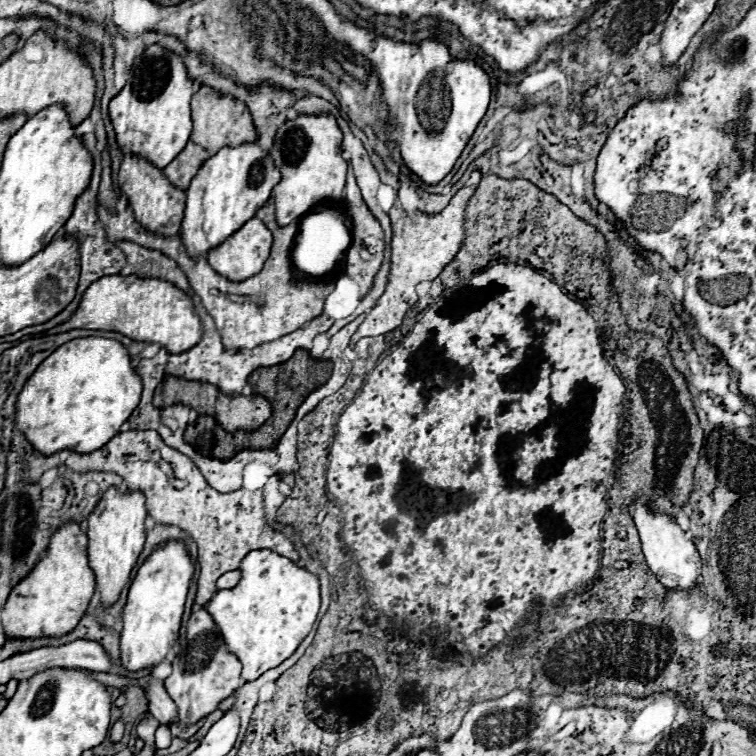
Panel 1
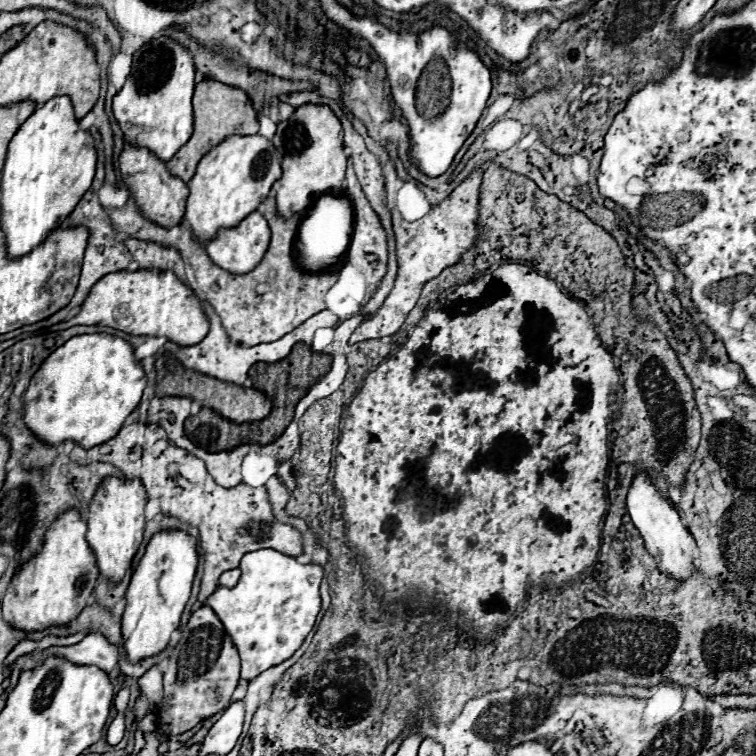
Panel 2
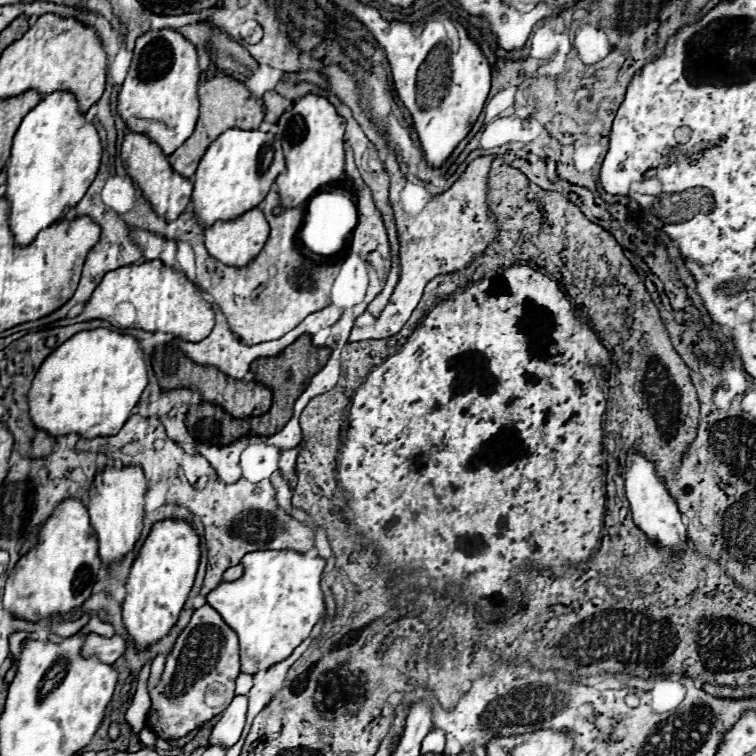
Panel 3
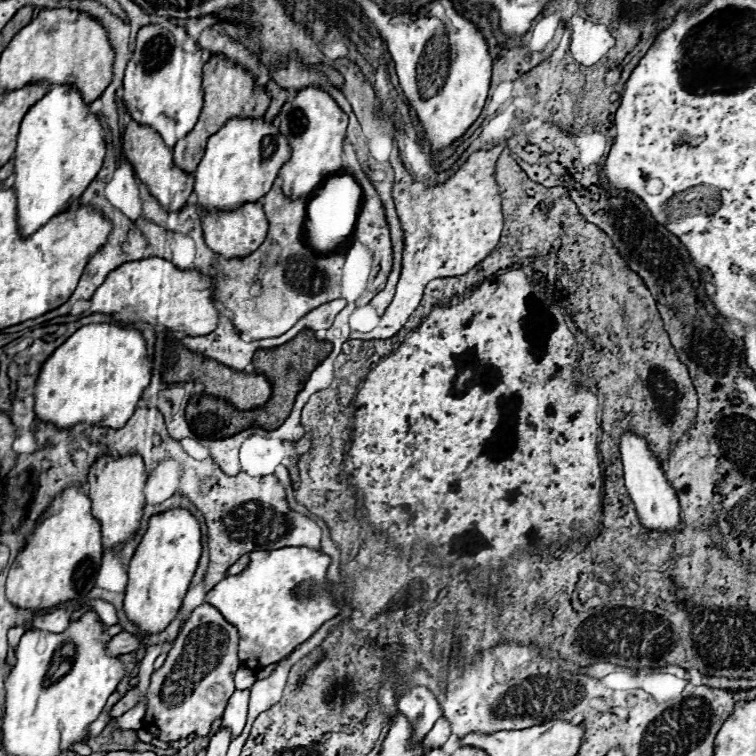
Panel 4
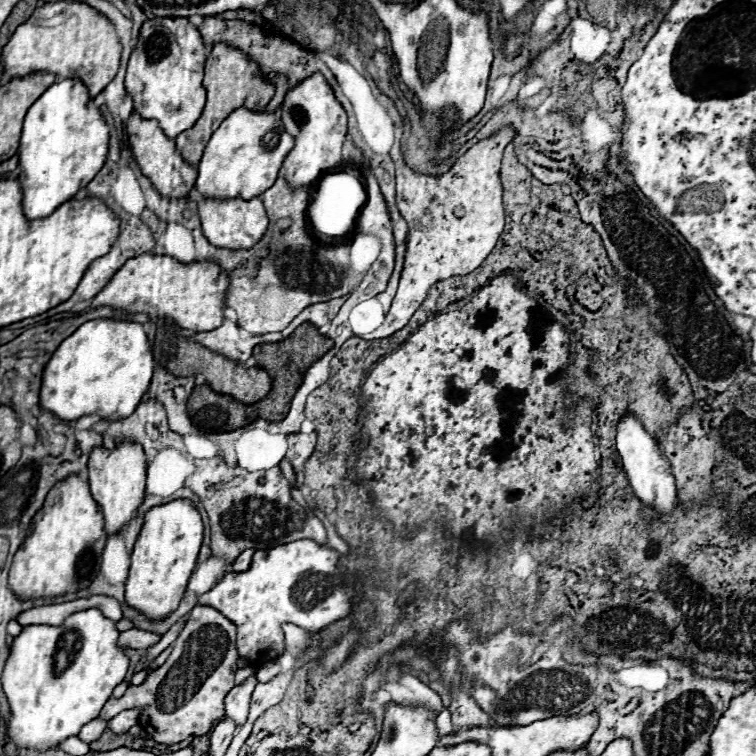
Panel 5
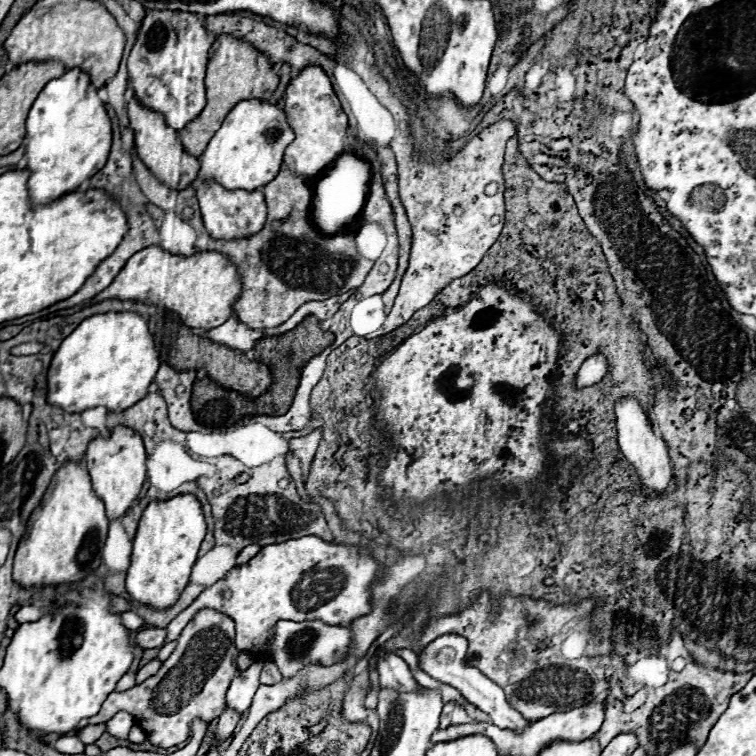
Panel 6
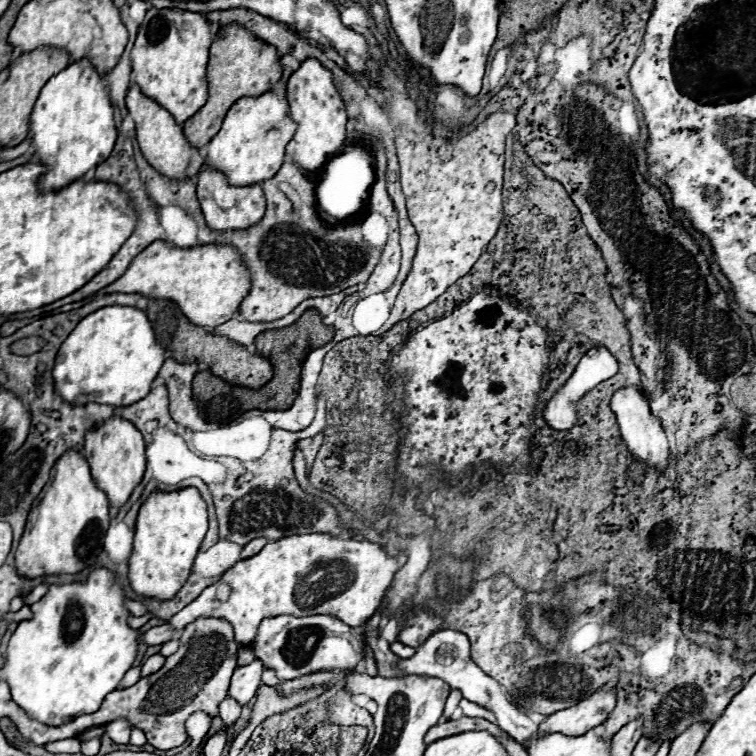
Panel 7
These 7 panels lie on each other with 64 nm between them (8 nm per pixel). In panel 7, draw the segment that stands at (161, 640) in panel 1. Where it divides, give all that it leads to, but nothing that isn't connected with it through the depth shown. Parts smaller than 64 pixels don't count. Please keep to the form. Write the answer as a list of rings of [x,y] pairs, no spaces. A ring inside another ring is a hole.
[[[196,488],[176,492],[152,492],[142,504],[136,520],[134,548],[130,556],[130,588],[144,598],[170,600],[188,580],[200,542],[208,530],[206,502]]]

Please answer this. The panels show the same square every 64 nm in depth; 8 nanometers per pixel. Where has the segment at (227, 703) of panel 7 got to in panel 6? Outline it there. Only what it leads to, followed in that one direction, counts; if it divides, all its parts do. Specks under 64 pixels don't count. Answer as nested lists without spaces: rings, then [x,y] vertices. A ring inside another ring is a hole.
[[[224,708],[222,716],[220,716],[220,722],[218,722],[218,728],[216,728],[216,734],[214,734],[216,746],[220,746],[222,742],[226,742],[226,740],[232,736],[232,732],[234,732],[238,720],[240,720],[238,712],[234,712],[234,710],[230,710],[230,708]]]

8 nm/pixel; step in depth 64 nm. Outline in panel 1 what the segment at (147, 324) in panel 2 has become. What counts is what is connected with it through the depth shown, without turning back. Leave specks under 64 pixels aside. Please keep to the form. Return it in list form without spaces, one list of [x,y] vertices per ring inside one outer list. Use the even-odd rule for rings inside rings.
[[[104,276],[92,282],[70,320],[54,328],[54,334],[62,334],[68,330],[86,328],[86,330],[110,330],[128,336],[134,342],[152,342],[172,352],[186,352],[192,344],[198,344],[202,330],[200,320],[194,314],[192,300],[172,286],[166,280],[144,280],[136,276]]]

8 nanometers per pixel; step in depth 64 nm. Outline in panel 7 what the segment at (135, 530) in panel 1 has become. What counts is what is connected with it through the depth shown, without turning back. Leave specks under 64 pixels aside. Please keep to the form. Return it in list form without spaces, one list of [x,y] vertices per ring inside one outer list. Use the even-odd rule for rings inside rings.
[[[110,418],[108,422],[94,426],[88,434],[86,434],[86,442],[84,442],[84,450],[82,450],[84,458],[90,464],[92,476],[96,480],[96,486],[106,492],[108,504],[114,510],[120,510],[128,498],[132,496],[134,488],[142,482],[144,470],[146,470],[146,454],[144,454],[144,438],[140,434],[140,430],[122,418]]]

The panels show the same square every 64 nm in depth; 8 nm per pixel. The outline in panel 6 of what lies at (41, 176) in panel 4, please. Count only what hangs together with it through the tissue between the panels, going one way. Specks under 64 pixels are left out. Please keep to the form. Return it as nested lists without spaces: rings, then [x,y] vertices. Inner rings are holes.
[[[78,68],[62,74],[60,78],[50,80],[36,102],[30,108],[28,120],[26,120],[26,136],[24,136],[24,148],[26,148],[26,168],[30,170],[28,178],[28,192],[30,202],[34,208],[46,206],[64,194],[74,192],[84,180],[94,176],[108,160],[110,146],[112,146],[112,124],[108,118],[108,112],[104,104],[98,98],[98,90],[90,84],[88,74],[80,72]]]

